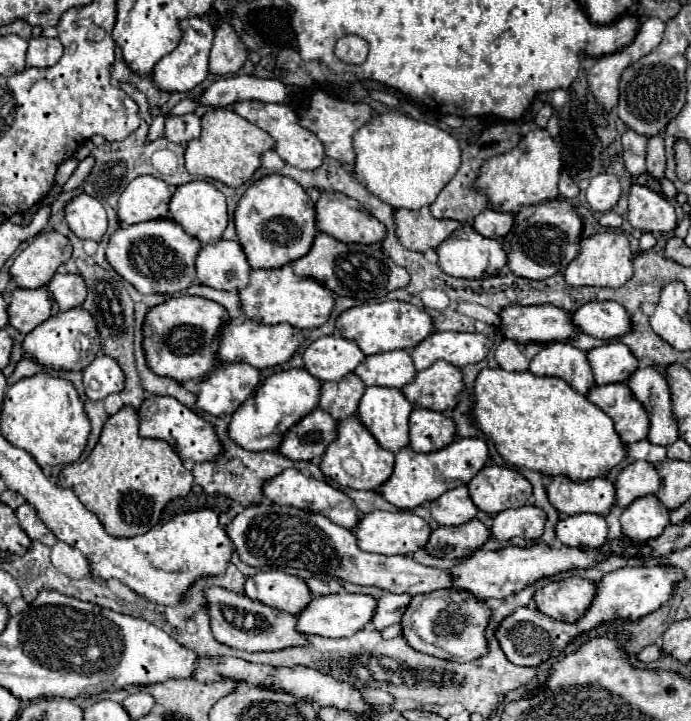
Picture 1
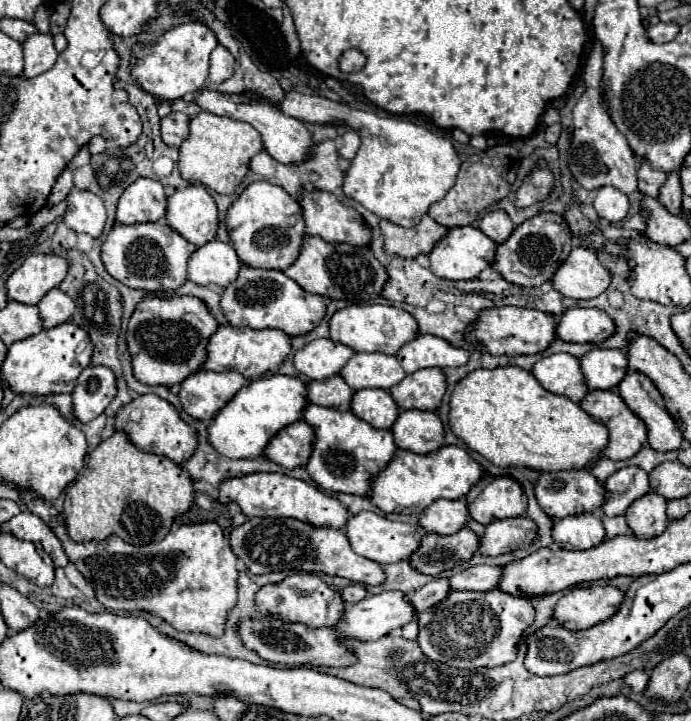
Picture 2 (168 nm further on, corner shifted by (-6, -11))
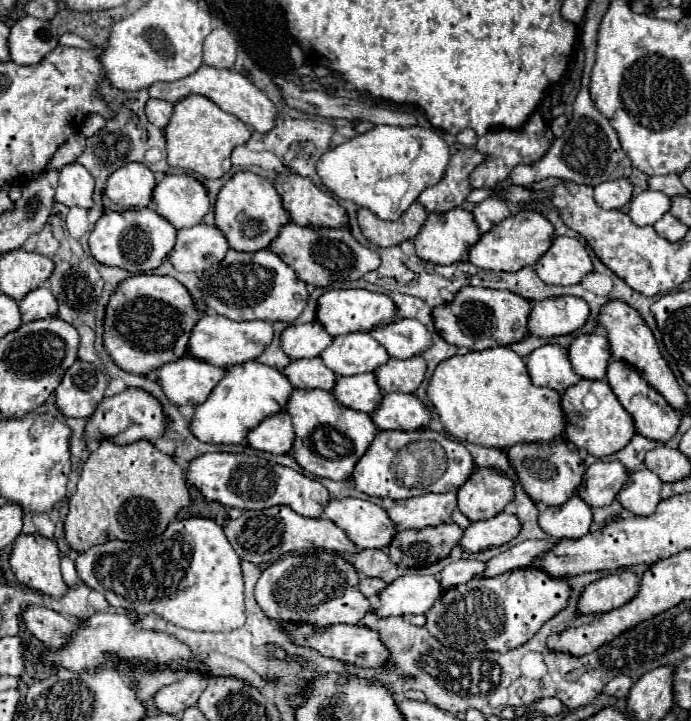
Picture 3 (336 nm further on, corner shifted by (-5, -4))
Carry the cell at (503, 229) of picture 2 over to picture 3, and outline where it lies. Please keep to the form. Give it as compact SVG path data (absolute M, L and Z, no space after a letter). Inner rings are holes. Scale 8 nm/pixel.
M491 196L491 198L487 198L475 206L473 216L475 216L475 222L477 222L481 234L487 234L493 226L497 226L505 218L509 218L511 210L503 198Z

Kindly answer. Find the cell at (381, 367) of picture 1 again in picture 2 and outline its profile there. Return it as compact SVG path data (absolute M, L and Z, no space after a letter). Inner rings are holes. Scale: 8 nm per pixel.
M354 353L340 369L340 377L354 389L390 389L404 379L404 369L394 355L384 353Z

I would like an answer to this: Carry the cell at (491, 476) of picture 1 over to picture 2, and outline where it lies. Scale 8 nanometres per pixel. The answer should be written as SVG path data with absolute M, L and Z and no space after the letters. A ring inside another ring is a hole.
M484 475L466 495L466 505L474 521L488 525L496 519L524 515L526 495L520 483L512 477Z

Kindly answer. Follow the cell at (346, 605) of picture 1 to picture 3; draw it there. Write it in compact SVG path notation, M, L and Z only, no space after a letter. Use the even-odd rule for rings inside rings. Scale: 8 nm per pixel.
M401 576L379 592L379 608L373 610L379 618L425 614L441 596L435 576Z

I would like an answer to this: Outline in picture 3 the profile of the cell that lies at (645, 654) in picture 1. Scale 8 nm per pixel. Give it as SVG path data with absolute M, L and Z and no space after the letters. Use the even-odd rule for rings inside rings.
M621 674L621 676L613 678L613 680L605 686L603 692L605 692L605 694L611 694L611 696L617 696L617 698L625 698L625 696L629 694L631 686L633 686L633 678Z

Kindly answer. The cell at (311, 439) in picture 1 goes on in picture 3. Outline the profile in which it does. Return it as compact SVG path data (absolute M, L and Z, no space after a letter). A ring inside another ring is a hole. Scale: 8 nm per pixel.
M285 410L277 412L275 416L269 416L249 432L247 440L249 446L255 450L263 450L271 454L289 454L295 442L291 416Z

